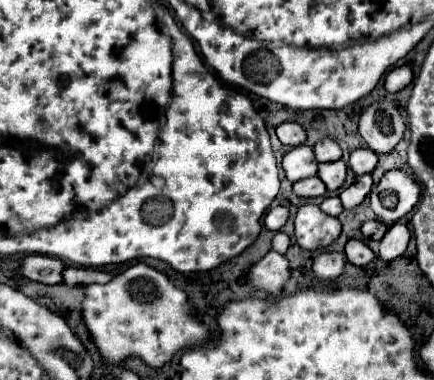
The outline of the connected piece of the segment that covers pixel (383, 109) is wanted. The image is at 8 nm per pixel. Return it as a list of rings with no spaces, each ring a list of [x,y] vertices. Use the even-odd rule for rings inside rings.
[[[380,100],[364,108],[358,120],[358,132],[376,154],[390,152],[404,136],[406,124],[398,102]]]

